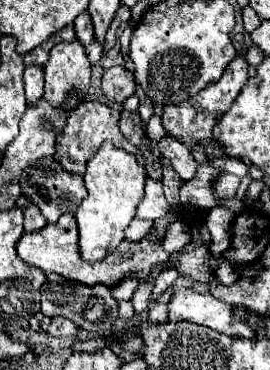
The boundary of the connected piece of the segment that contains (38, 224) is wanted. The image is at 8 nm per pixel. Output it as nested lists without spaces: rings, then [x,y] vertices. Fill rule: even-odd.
[[[28,202],[26,208],[24,208],[24,230],[26,230],[26,232],[38,232],[38,230],[42,230],[46,224],[48,224],[48,222],[46,222],[46,218],[40,214],[40,210],[36,210],[36,206]]]

